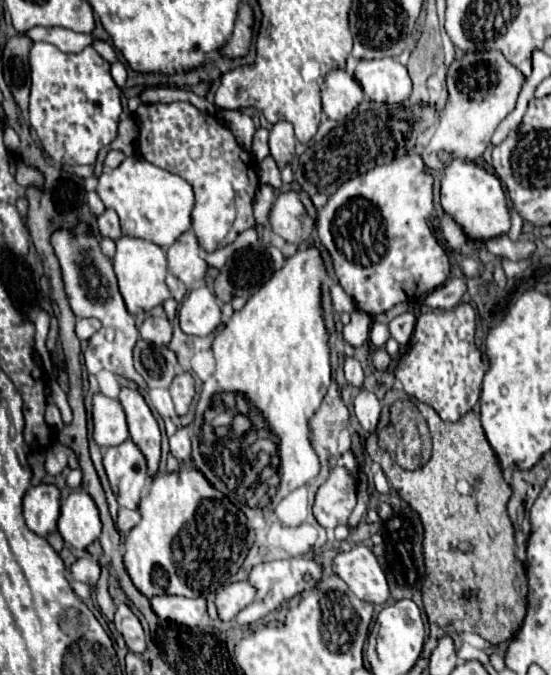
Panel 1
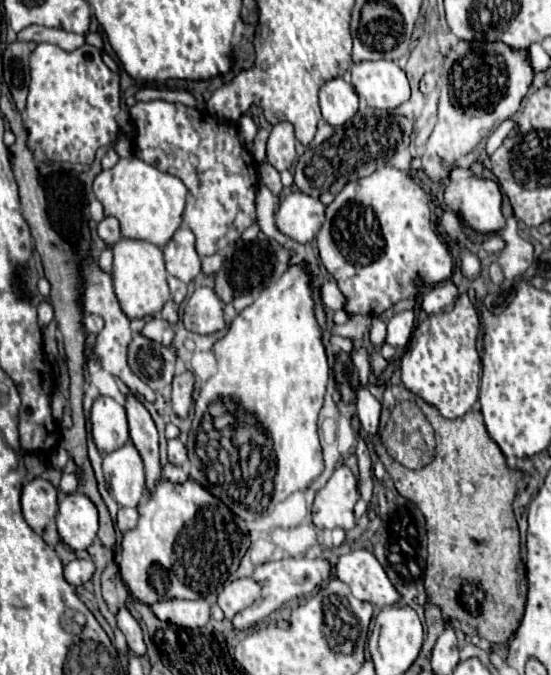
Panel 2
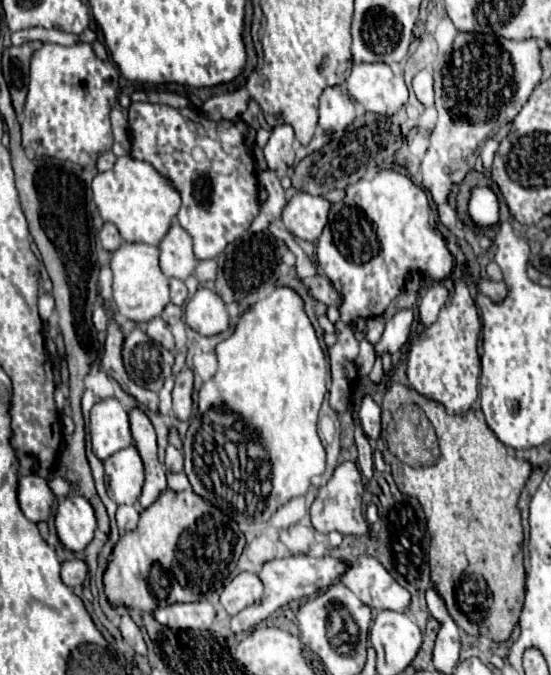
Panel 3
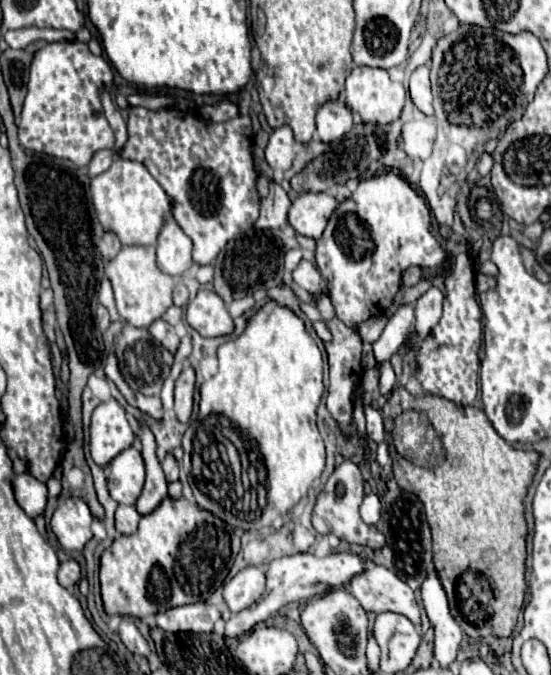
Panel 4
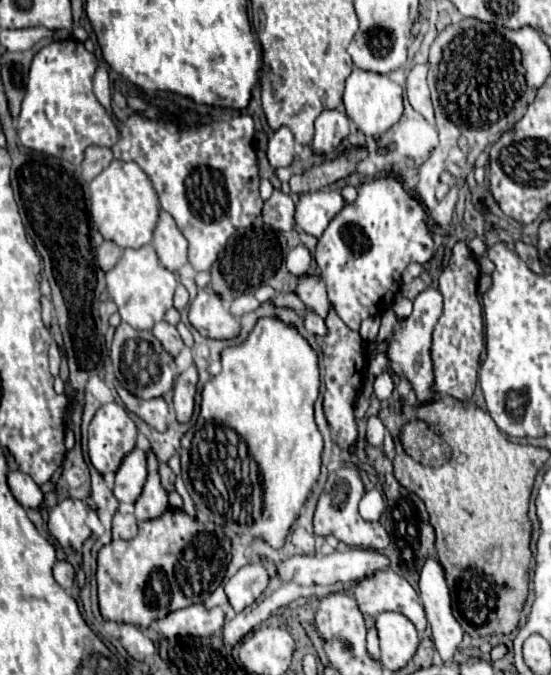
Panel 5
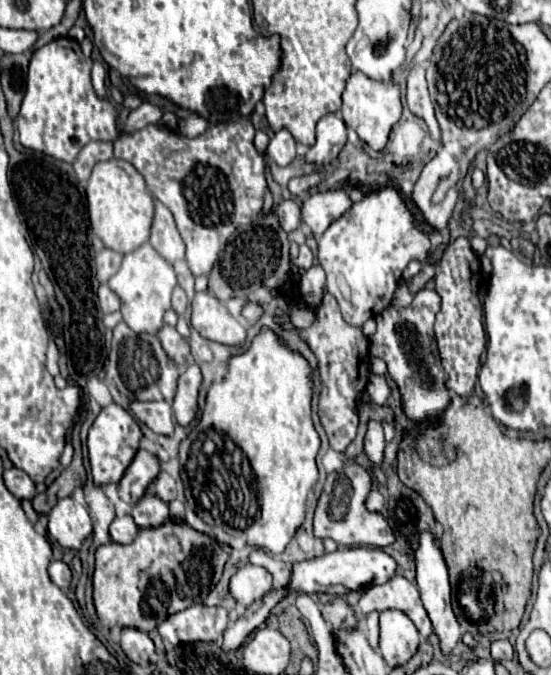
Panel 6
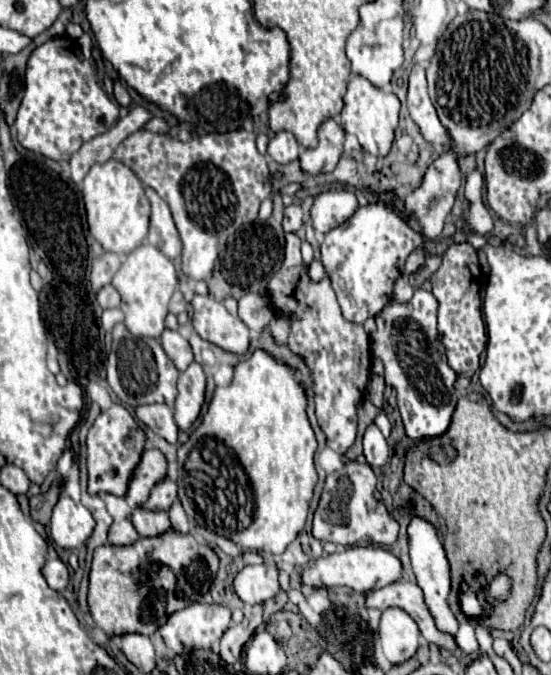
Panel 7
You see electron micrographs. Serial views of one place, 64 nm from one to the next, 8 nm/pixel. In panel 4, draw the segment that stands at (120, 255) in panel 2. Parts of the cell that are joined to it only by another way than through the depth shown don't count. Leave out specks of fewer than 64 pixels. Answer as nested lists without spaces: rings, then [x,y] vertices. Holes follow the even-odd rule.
[[[122,246],[120,254],[106,266],[106,278],[112,284],[116,296],[118,314],[136,328],[148,328],[154,320],[172,306],[172,290],[176,280],[156,266],[156,248],[154,246]]]

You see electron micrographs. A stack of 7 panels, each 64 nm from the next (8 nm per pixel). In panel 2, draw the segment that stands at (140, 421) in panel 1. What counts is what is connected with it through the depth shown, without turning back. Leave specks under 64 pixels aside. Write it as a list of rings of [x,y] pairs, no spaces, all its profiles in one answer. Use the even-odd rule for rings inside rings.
[[[126,396],[126,412],[132,444],[138,448],[146,468],[146,490],[152,492],[162,480],[162,466],[158,460],[158,430],[148,410],[136,396]]]

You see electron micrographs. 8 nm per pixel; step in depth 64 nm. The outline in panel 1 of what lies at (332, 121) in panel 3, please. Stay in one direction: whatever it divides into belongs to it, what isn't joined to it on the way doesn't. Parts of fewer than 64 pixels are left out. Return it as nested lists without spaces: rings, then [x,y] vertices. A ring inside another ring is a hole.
[[[332,70],[324,78],[322,108],[330,120],[344,120],[362,102],[362,88],[346,70]]]

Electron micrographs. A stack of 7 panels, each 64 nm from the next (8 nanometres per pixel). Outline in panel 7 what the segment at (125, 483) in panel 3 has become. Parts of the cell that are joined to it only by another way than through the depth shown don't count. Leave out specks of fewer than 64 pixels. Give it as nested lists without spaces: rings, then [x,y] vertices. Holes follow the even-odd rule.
[[[144,450],[142,460],[130,482],[126,502],[132,508],[142,506],[148,500],[150,490],[166,478],[166,472],[168,472],[168,462],[166,462],[164,454],[160,450]]]

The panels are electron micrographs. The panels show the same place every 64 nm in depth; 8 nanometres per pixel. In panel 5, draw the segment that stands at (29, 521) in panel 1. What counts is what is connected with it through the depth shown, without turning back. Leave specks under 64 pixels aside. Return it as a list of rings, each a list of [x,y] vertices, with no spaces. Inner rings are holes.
[[[14,470],[8,472],[8,486],[14,494],[14,498],[24,506],[24,508],[38,508],[42,502],[42,492],[38,484],[24,472]]]

